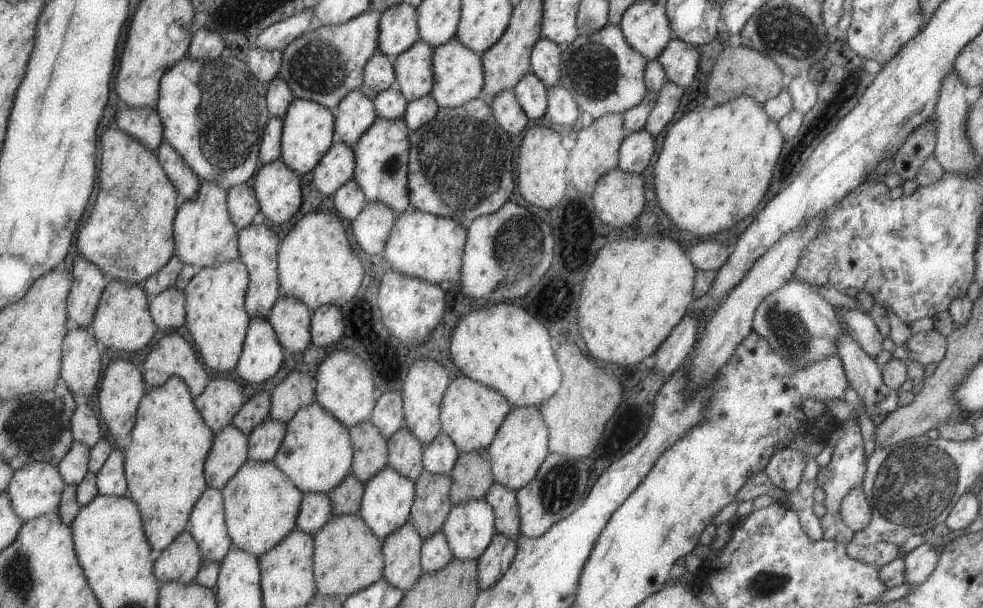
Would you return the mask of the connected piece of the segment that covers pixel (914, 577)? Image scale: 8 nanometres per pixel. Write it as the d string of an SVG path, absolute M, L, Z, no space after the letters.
M933 541L923 543L904 557L904 562L906 562L904 583L912 588L910 592L926 582L938 566L939 556L936 554Z

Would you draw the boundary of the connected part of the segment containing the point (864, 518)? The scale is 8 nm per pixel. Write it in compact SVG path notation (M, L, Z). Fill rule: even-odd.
M856 486L842 500L840 508L842 521L854 533L868 528L872 522L873 512L862 486Z

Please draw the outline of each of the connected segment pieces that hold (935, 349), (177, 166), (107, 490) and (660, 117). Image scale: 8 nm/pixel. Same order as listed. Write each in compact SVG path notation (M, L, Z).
M933 329L914 334L908 343L897 347L892 354L894 359L904 362L912 360L912 362L925 366L930 363L939 364L944 359L946 350L946 337L942 336L938 330Z
M165 139L157 152L160 166L164 168L168 180L172 182L176 192L182 194L186 200L196 196L202 181L196 176L192 168L182 160L182 156Z
M114 448L95 476L97 477L99 495L118 497L127 495L124 450Z
M670 81L664 84L664 87L658 93L654 110L650 112L645 125L645 130L648 130L652 137L658 137L662 130L670 124L680 106L683 94L684 89L680 88L678 84Z

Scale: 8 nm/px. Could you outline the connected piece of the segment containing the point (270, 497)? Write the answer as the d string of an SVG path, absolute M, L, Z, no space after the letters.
M247 460L247 462L230 478L223 492L223 506L227 532L233 544L260 558L278 545L297 527L297 519L303 500L303 493L278 469L274 461Z

